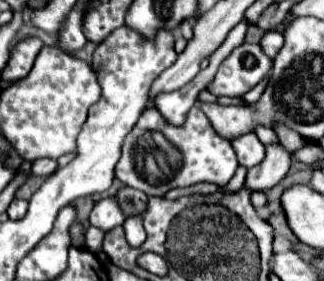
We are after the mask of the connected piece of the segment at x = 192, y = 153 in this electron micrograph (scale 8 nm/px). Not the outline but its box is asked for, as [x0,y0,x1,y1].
[116,107,238,197]

